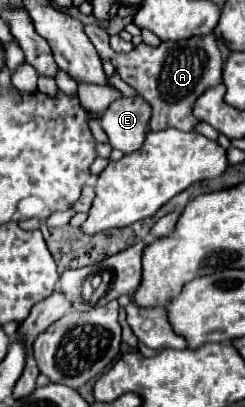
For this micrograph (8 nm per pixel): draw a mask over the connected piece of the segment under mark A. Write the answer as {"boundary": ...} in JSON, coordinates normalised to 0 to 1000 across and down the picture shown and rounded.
{"boundary":[[[359,59],[351,84],[376,98],[384,118],[400,123],[408,143],[433,143],[465,157],[490,192],[531,206],[580,241],[596,241],[620,260],[620,295],[612,319],[678,319],[718,314],[743,324],[784,324],[792,305],[808,300],[784,285],[792,246],[849,216],[906,201],[906,138],[882,113],[873,84],[759,93],[727,103],[661,103],[653,113],[563,108],[531,133],[482,133],[449,118],[441,79],[400,59]]]}

